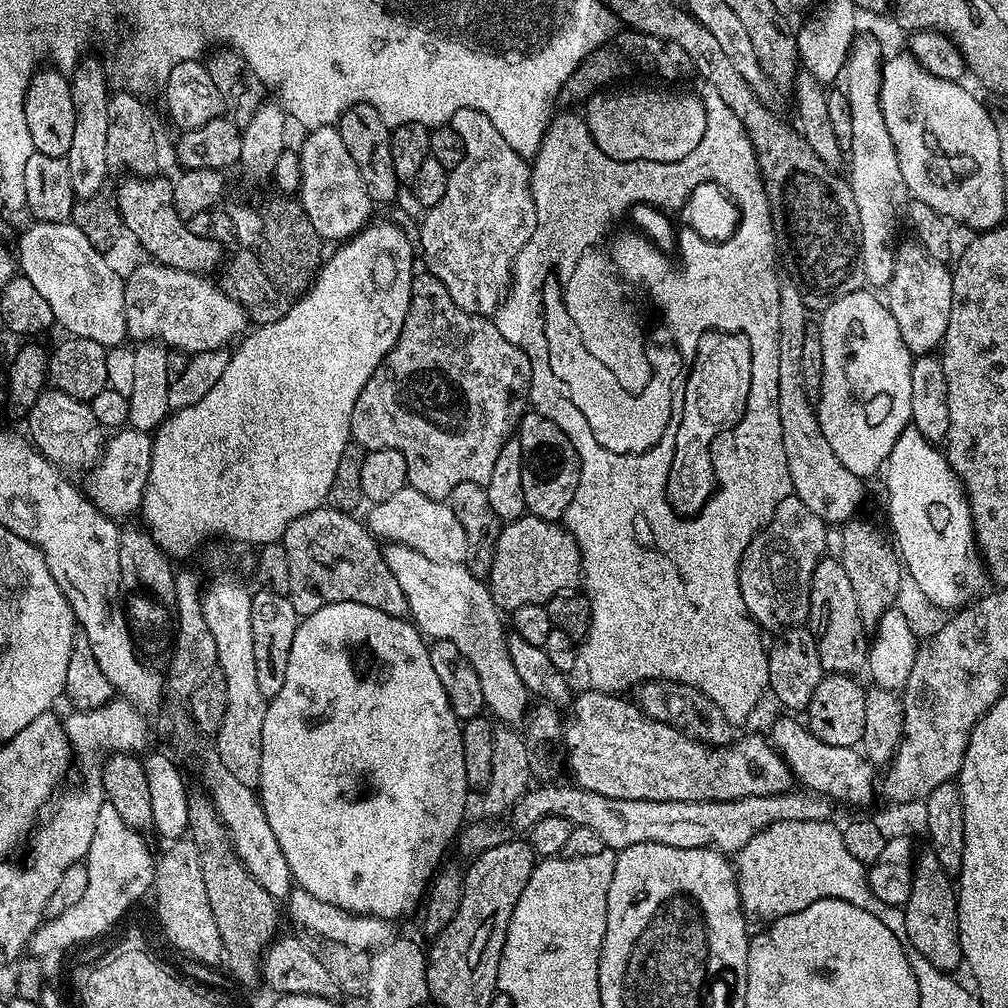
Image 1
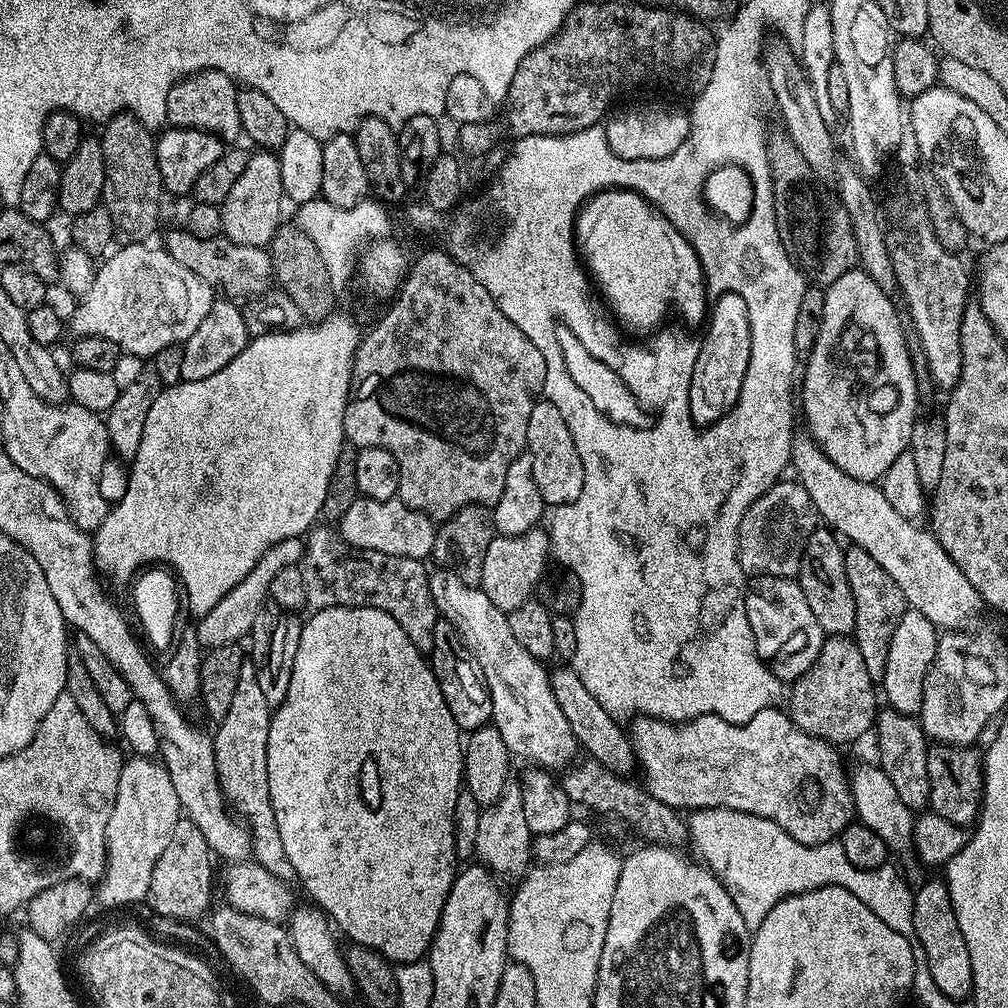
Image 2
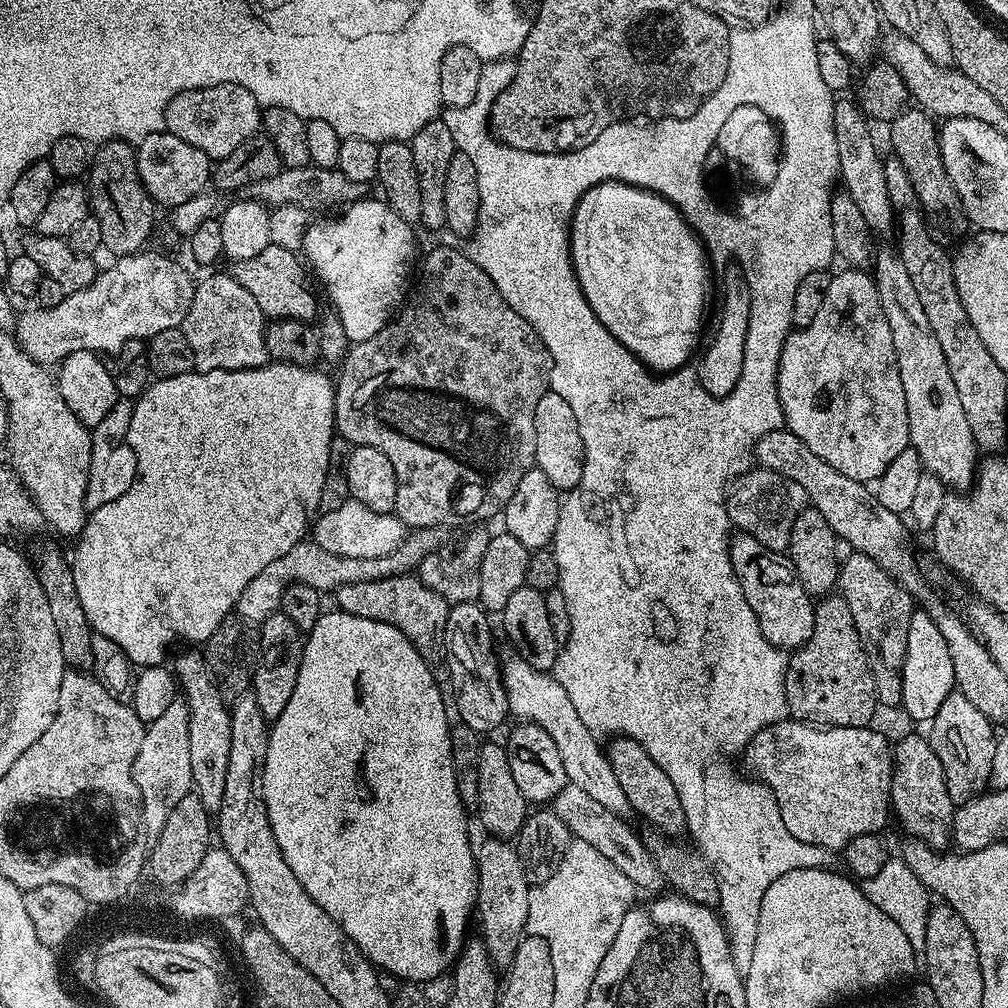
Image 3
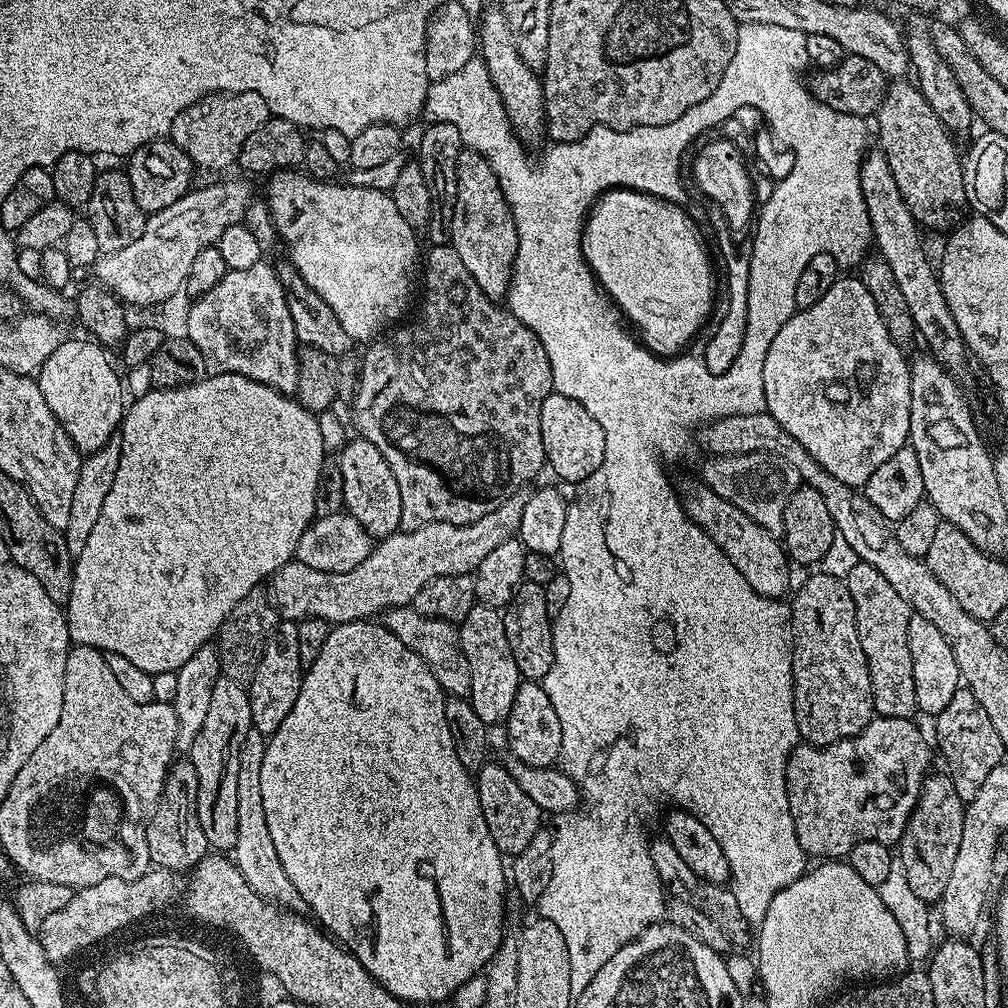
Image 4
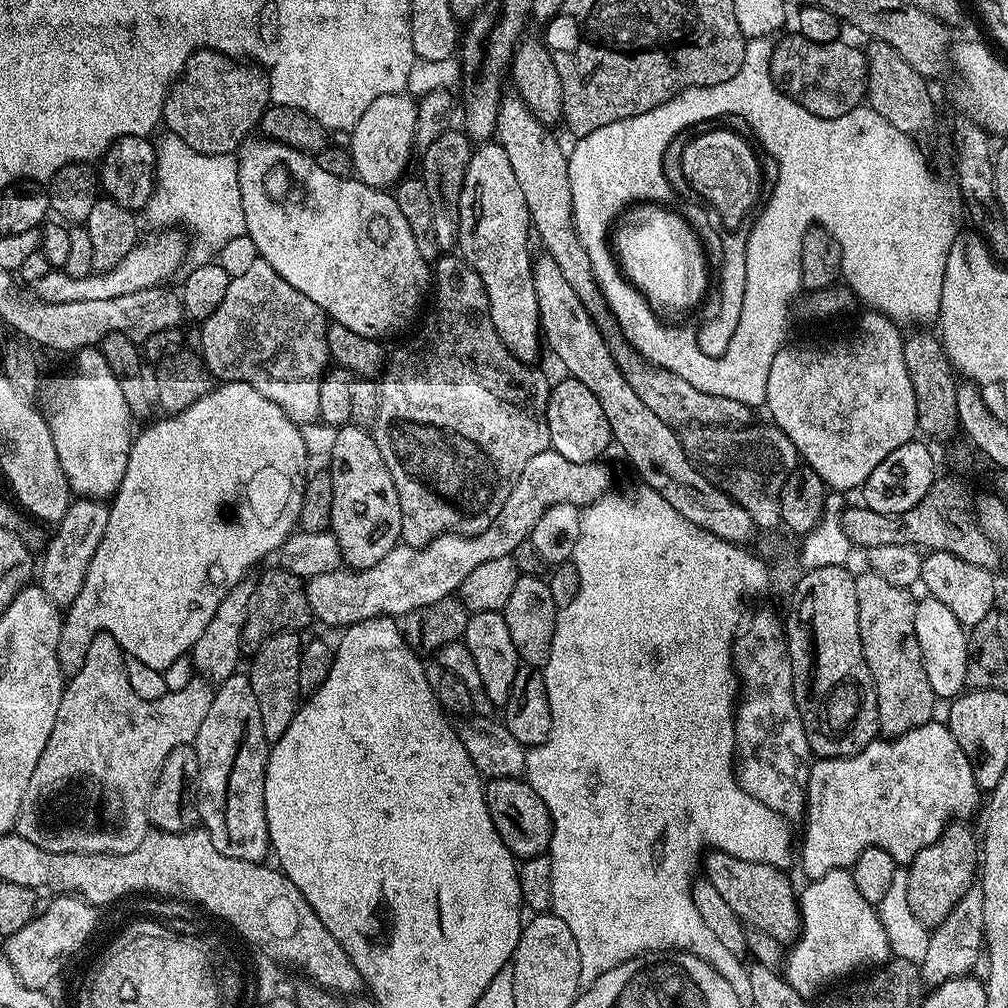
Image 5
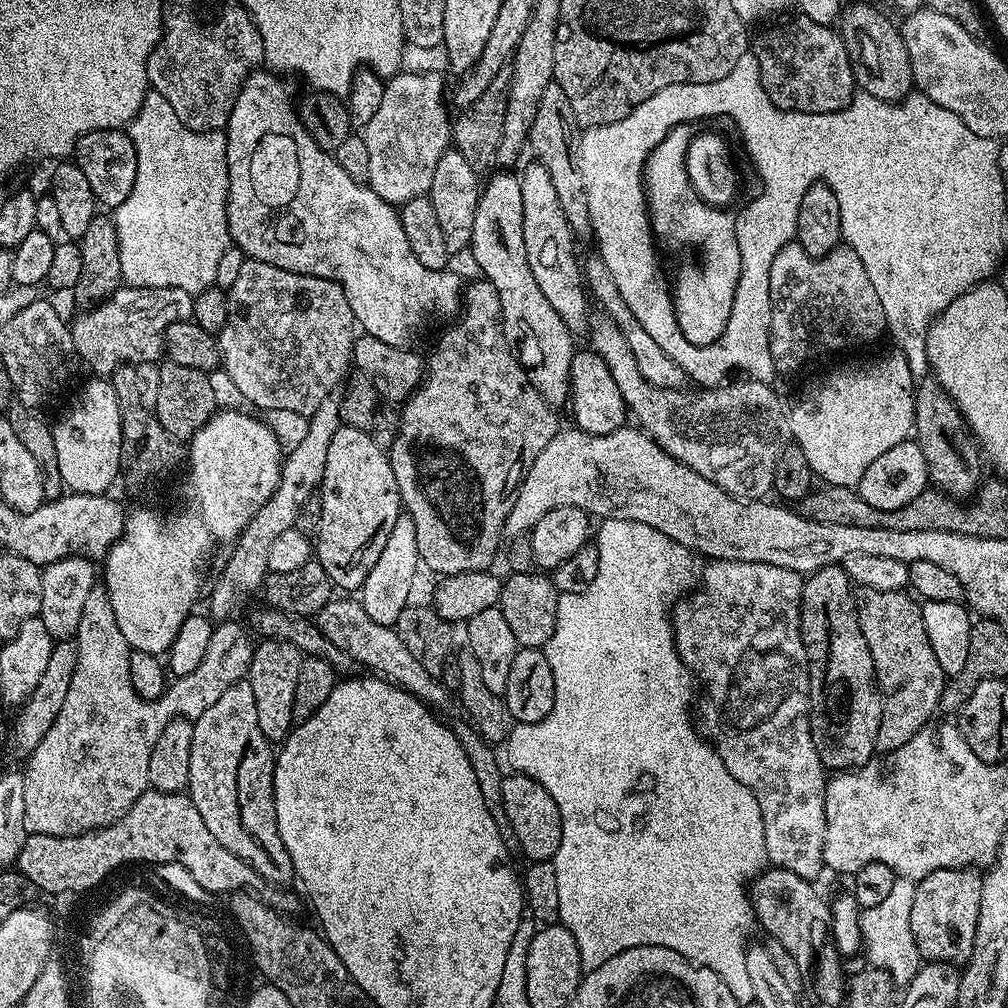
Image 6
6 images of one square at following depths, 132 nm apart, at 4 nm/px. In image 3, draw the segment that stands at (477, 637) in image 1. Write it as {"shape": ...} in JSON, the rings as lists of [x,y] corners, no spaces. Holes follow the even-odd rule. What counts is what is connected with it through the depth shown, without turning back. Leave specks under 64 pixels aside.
{"shape":[[[515,654],[509,657],[509,660],[505,659],[502,664],[509,713],[513,717],[517,716],[517,721],[537,724],[542,726],[542,730],[546,730],[546,734],[550,734],[554,746],[558,746],[558,754],[562,757],[562,770],[566,770],[568,783],[590,794],[611,813],[627,817],[632,812],[632,807],[610,766],[605,749],[596,741],[599,740],[597,733],[590,731],[586,722],[582,722],[578,710],[574,710],[574,702],[570,702],[566,690],[562,690],[555,675],[534,670],[530,662]]]}

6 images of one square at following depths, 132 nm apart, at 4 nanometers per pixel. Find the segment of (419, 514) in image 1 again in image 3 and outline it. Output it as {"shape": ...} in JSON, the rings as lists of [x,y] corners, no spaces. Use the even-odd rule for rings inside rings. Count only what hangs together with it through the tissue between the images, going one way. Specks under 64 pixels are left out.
{"shape":[[[351,498],[338,510],[320,512],[310,532],[318,547],[342,558],[382,558],[398,550],[405,535],[404,523],[395,514],[370,510],[370,506],[362,506],[362,502]]]}

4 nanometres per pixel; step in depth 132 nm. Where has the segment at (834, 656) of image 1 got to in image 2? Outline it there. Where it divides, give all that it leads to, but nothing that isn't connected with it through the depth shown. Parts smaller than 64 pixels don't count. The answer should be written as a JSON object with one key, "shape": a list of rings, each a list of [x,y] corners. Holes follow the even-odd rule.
{"shape":[[[817,526],[804,543],[798,583],[810,610],[814,610],[814,618],[818,618],[818,626],[828,636],[854,633],[854,594],[850,594],[850,582],[846,582],[845,551],[837,533],[827,526]]]}

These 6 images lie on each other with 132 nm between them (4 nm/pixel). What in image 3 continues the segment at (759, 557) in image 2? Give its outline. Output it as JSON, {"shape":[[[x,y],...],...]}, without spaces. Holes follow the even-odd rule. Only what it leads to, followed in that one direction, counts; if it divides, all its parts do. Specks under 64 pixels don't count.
{"shape":[[[753,466],[731,481],[726,493],[728,518],[737,533],[745,532],[775,552],[787,553],[790,530],[794,530],[794,518],[809,507],[808,495],[798,482],[786,478],[769,468]]]}

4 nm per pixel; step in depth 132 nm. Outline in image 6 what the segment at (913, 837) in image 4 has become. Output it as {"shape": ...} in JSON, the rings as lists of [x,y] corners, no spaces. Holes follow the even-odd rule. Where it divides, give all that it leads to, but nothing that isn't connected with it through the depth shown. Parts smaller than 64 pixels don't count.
{"shape":[[[975,867],[939,868],[926,874],[924,880],[915,881],[910,930],[925,961],[953,966],[967,964],[974,950],[974,934],[978,930],[978,906],[983,885],[981,873]]]}

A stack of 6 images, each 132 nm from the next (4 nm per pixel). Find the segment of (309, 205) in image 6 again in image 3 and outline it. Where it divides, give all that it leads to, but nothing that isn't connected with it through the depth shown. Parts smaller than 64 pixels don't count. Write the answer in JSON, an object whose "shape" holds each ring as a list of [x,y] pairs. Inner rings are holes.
{"shape":[[[365,198],[356,201],[355,204],[349,204],[343,209],[344,216],[340,216],[337,220],[324,220],[321,224],[316,224],[316,222],[309,223],[308,227],[304,232],[302,252],[306,257],[308,255],[307,263],[310,265],[312,263],[311,271],[314,273],[316,271],[316,276],[318,279],[324,283],[324,288],[328,291],[328,296],[332,299],[332,304],[334,307],[334,315],[340,319],[342,326],[346,326],[346,338],[352,344],[361,344],[363,340],[369,340],[374,338],[374,334],[378,334],[378,330],[382,330],[388,321],[393,319],[397,315],[398,309],[405,303],[406,297],[410,292],[410,284],[408,288],[408,279],[413,279],[414,276],[414,265],[418,260],[418,252],[416,256],[416,236],[414,233],[413,225],[407,224],[402,218],[398,218],[398,214],[394,214],[394,210],[385,202],[383,199],[377,198],[377,200],[372,200],[373,198]]]}

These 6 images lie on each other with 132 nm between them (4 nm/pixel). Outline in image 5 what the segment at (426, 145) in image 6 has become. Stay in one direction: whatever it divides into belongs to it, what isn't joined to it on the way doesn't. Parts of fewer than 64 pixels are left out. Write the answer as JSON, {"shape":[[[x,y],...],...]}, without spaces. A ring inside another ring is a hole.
{"shape":[[[395,92],[382,98],[374,98],[374,102],[366,106],[366,114],[362,114],[362,118],[358,118],[356,125],[350,129],[350,151],[355,179],[371,188],[388,190],[407,173],[404,171],[407,170],[412,156],[414,157],[417,105],[411,95]]]}

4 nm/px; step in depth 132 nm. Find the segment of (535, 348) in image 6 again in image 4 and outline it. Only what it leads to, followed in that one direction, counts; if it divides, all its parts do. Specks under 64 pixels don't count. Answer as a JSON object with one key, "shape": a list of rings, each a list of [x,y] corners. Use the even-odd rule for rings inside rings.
{"shape":[[[464,148],[458,154],[458,186],[451,245],[458,258],[462,258],[466,270],[470,270],[474,282],[482,286],[482,294],[491,300],[503,301],[508,295],[508,284],[512,281],[518,236],[508,203],[498,186],[498,178],[490,162],[486,162],[483,154],[469,148]]]}

